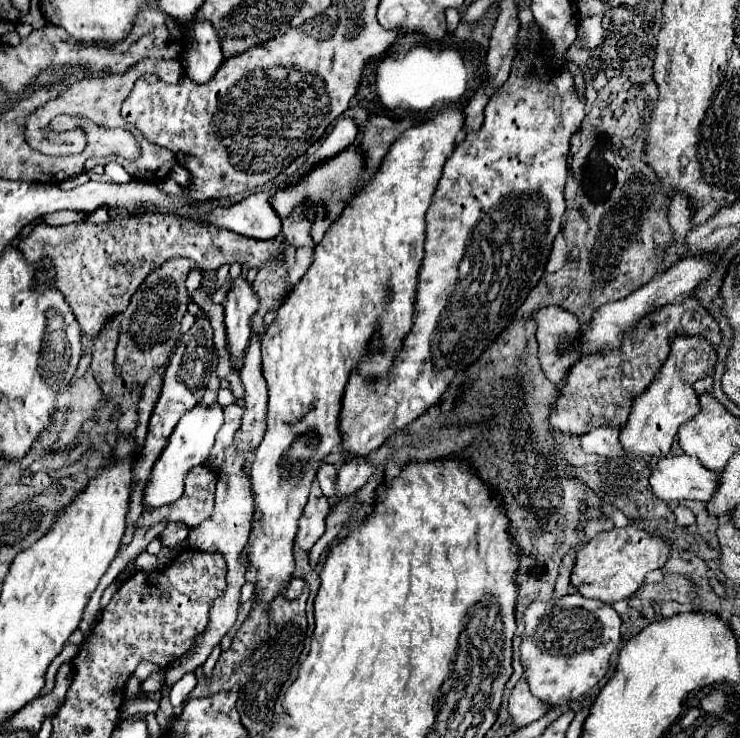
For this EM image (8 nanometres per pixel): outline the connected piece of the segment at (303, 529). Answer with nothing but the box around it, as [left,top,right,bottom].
[296,480,332,552]

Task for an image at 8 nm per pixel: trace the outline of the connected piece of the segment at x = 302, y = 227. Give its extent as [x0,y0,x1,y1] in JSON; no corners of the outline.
[282,208,314,248]

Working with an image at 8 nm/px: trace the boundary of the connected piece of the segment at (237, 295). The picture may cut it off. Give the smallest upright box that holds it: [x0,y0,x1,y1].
[224,276,258,370]

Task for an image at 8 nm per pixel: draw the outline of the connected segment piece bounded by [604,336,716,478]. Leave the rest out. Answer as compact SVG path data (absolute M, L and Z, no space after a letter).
M674 336L672 344L670 344L670 356L668 356L666 364L662 366L662 370L658 372L656 380L644 390L644 394L640 394L632 402L632 412L628 416L628 424L620 432L620 444L622 444L624 454L620 458L610 458L604 464L604 468L606 468L604 478L618 476L618 474L622 474L624 478L630 478L634 474L632 466L630 466L630 460L634 460L634 456L650 456L650 458L658 456L660 458L670 452L672 440L674 440L680 424L688 422L700 410L698 396L696 396L692 384L698 378L712 374L714 362L716 362L716 350L708 340L698 338L698 336L690 336L690 338Z

